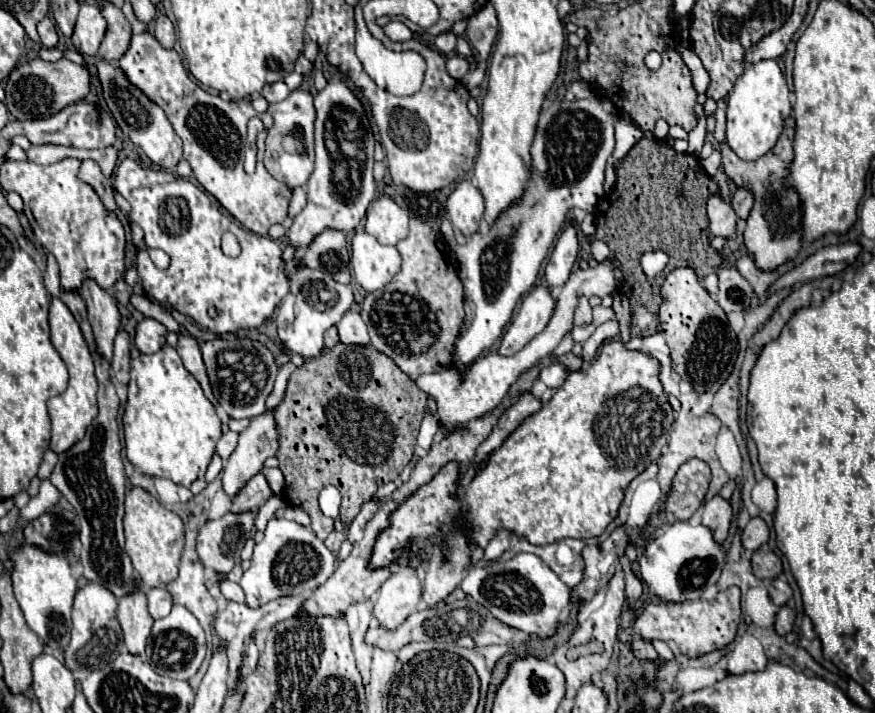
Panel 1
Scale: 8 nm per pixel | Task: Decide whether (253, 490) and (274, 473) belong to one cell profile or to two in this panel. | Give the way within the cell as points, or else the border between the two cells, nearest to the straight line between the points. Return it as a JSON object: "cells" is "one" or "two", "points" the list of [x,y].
{"cells":"two","points":[[261,471],[262,474],[265,476],[266,480],[268,481],[268,484],[274,494]]}

